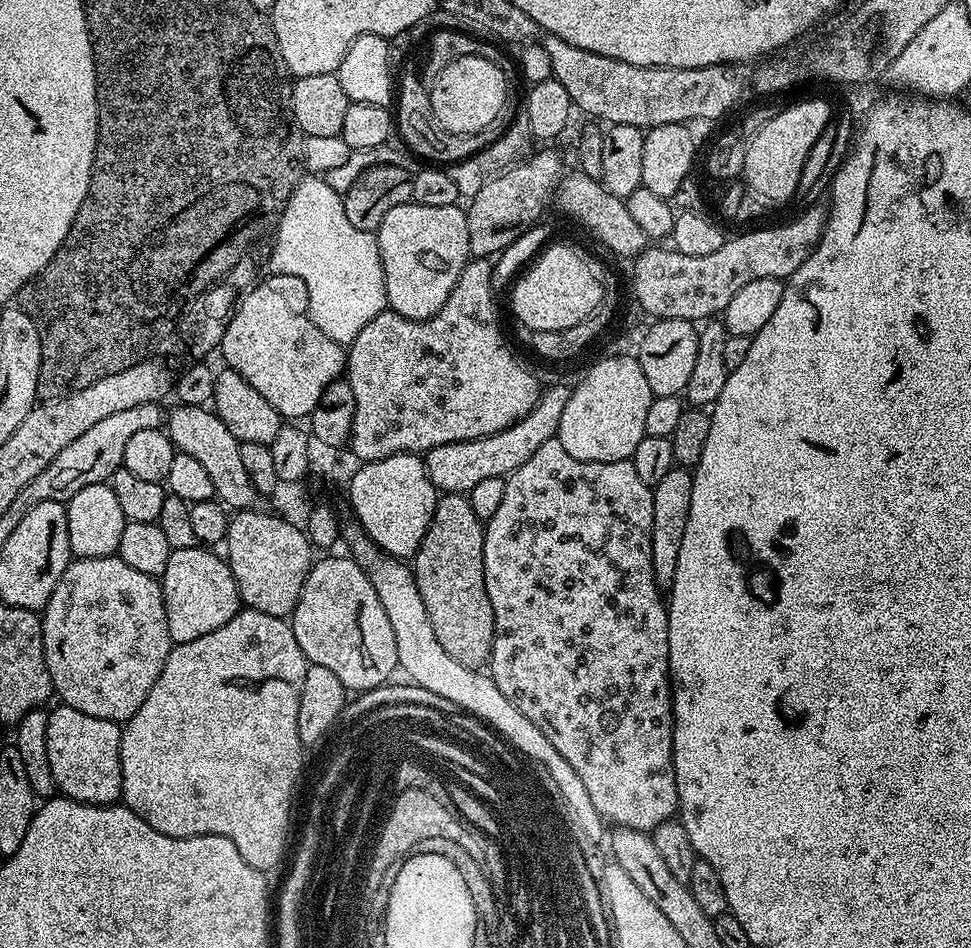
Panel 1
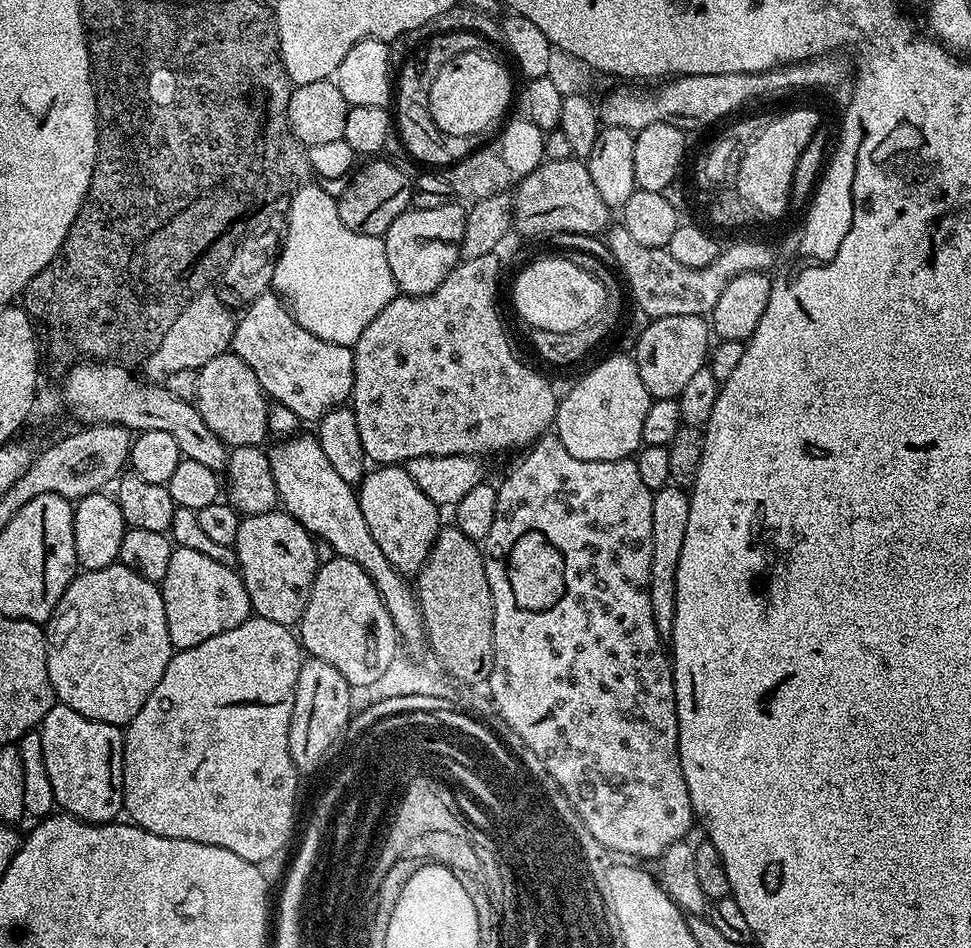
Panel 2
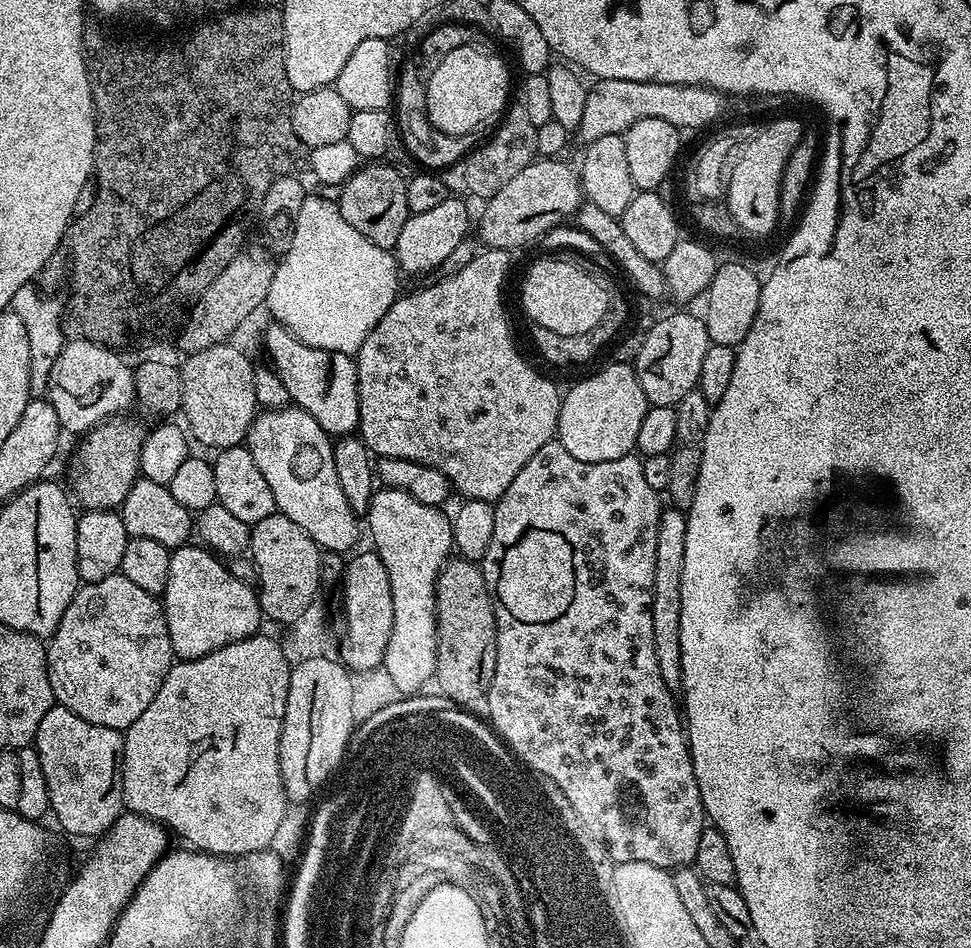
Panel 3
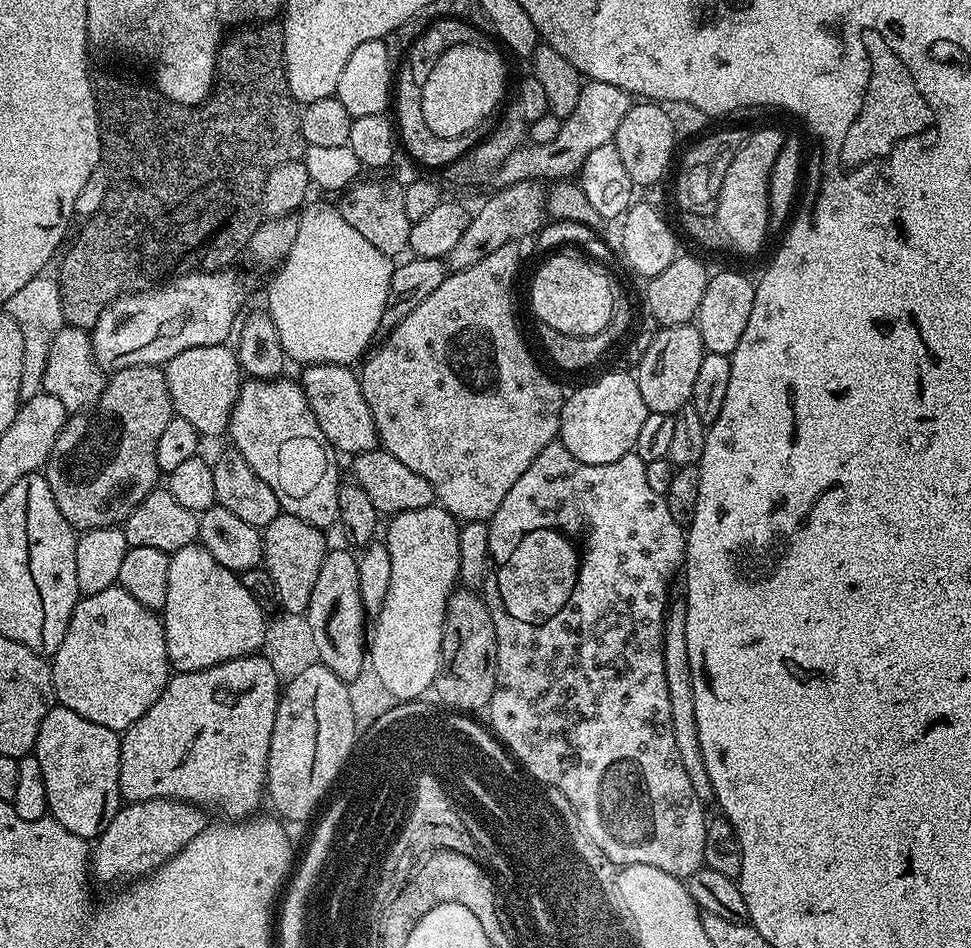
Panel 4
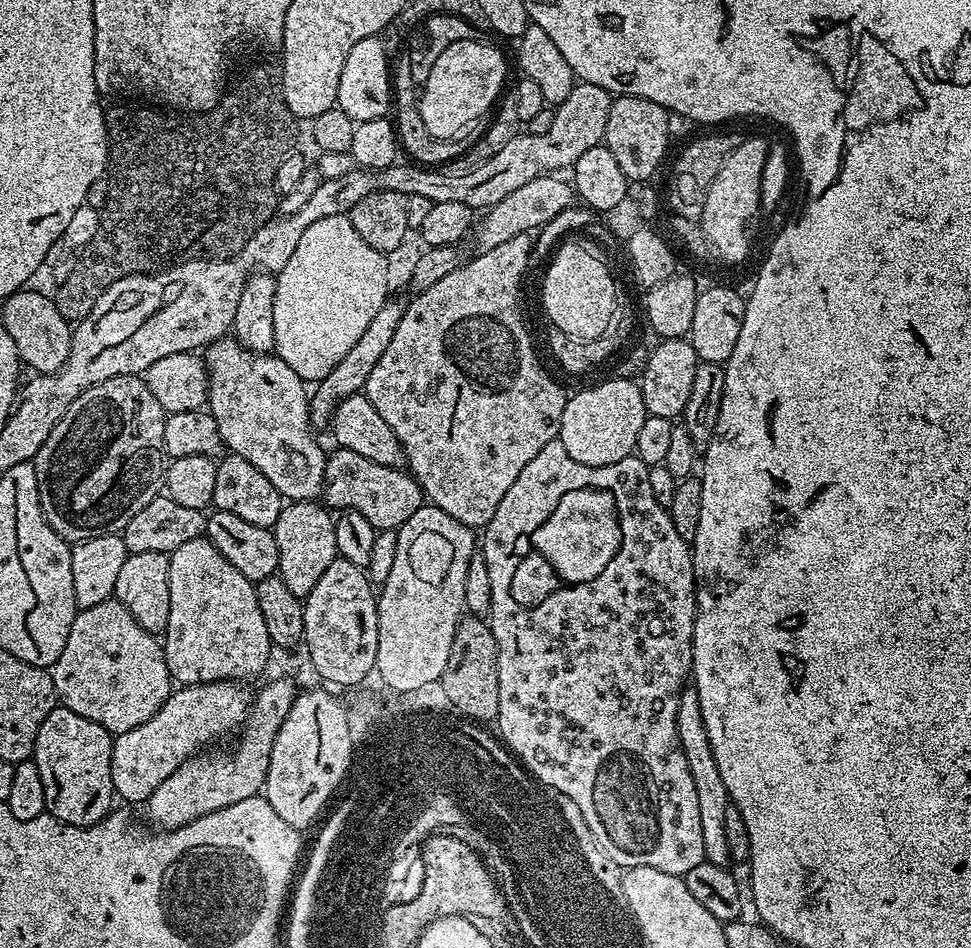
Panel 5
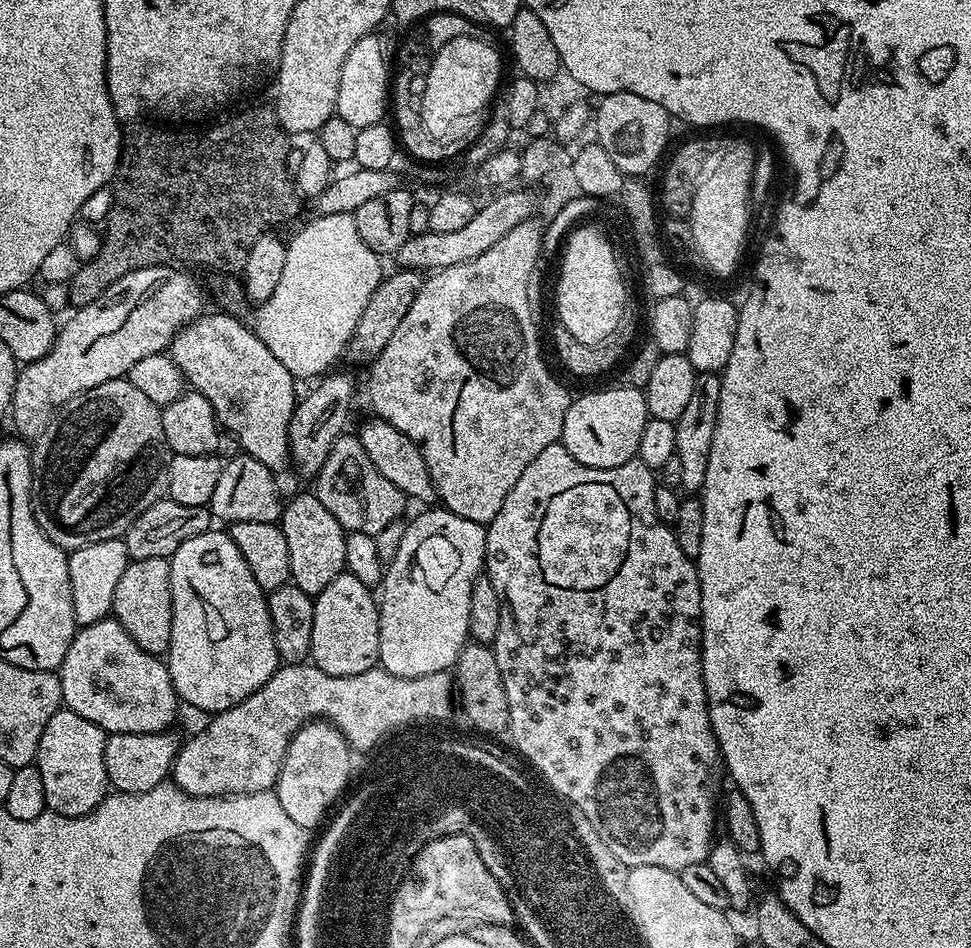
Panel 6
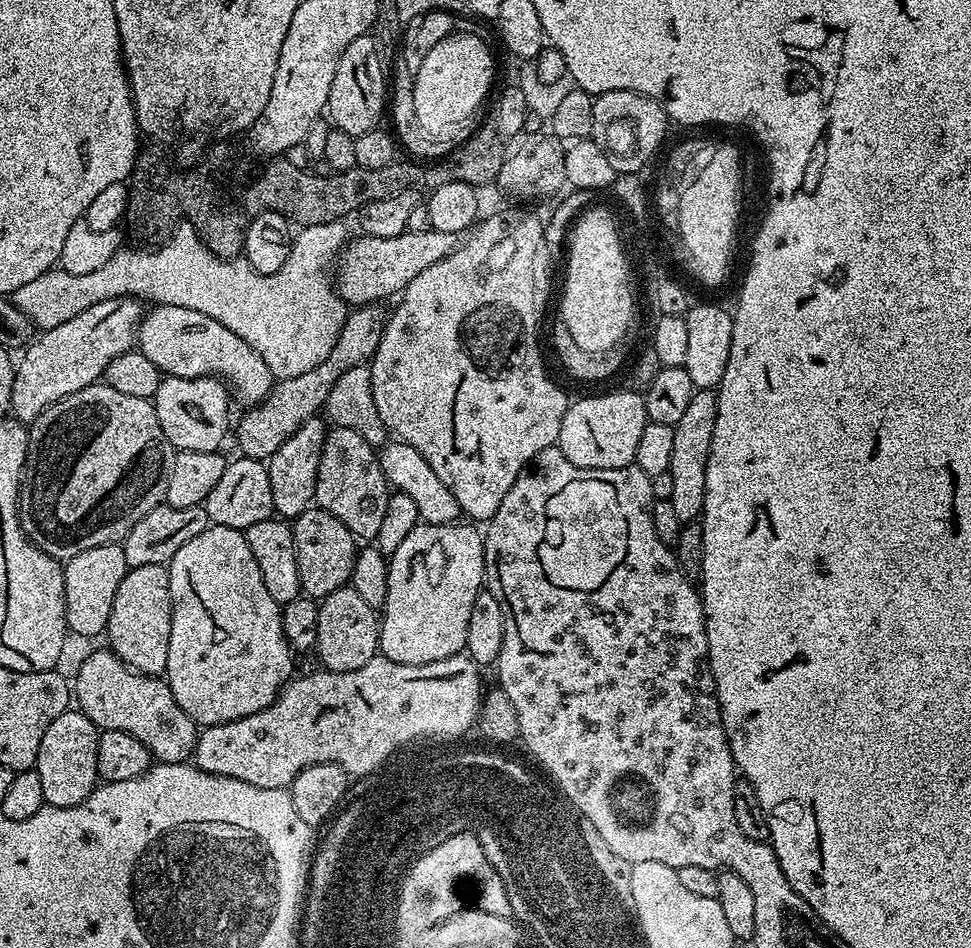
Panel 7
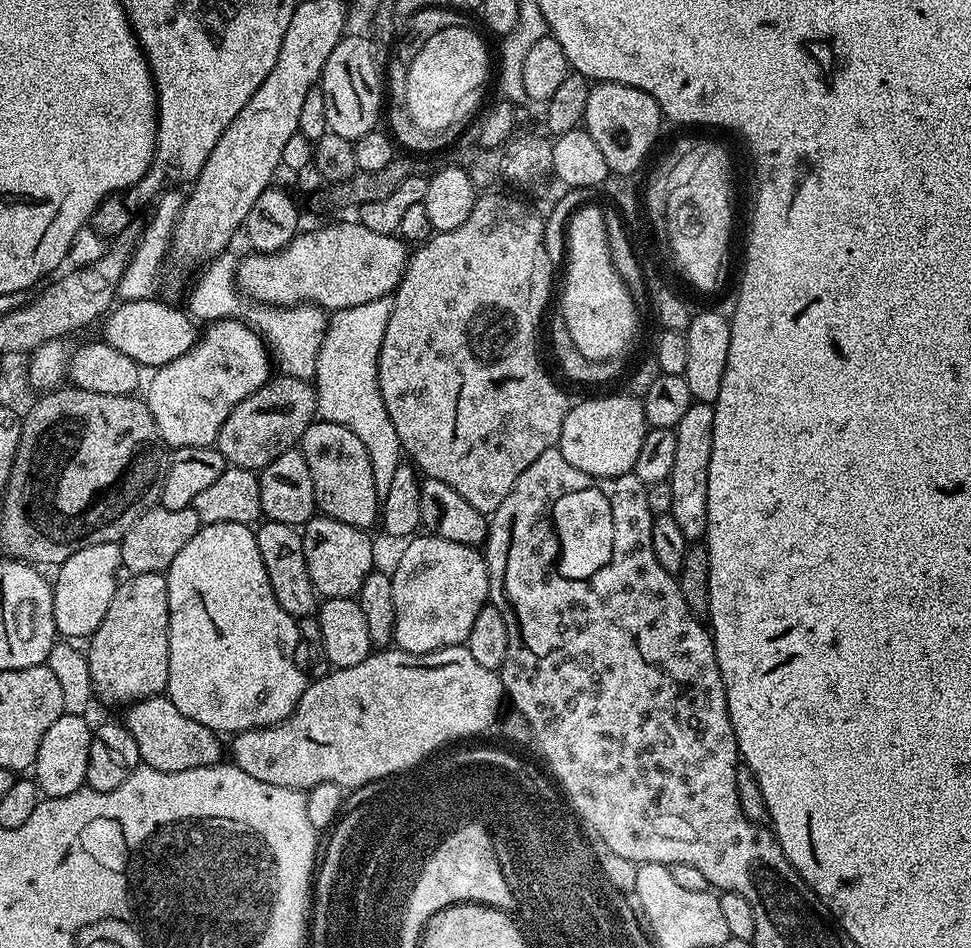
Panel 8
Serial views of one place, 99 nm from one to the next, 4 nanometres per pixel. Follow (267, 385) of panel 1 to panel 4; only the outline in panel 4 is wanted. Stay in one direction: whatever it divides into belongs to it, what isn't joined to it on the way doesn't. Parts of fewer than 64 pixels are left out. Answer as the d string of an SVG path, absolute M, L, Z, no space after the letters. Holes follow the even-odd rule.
M309 364L298 376L298 383L305 392L314 418L318 418L318 426L322 426L322 434L326 434L337 453L374 452L378 448L376 423L362 394L359 375L352 371L343 364Z

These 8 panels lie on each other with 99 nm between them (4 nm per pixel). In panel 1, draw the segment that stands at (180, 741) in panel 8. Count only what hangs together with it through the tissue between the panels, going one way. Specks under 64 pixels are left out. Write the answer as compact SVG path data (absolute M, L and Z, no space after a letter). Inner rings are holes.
M119 555L106 558L76 558L73 559L58 578L58 586L54 586L54 594L50 594L50 602L42 609L42 623L44 625L44 653L46 666L50 670L52 687L57 697L74 710L82 710L82 714L90 714L93 718L106 718L117 722L127 722L132 715L146 702L146 694L150 694L150 686L158 682L158 674L162 674L162 666L166 666L166 658L174 647L170 638L170 630L166 622L166 606L164 605L164 589L161 581L154 576L142 574L134 570L134 566L126 566Z

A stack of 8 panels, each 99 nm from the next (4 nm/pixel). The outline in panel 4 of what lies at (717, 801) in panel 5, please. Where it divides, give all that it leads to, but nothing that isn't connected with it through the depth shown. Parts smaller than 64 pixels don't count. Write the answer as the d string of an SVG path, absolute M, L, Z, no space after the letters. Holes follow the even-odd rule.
M683 599L669 603L662 630L662 664L666 670L666 694L670 694L670 726L674 726L674 746L682 758L682 770L690 778L690 786L701 802L713 799L710 774L702 762L702 746L698 746L698 718L694 718L694 682L690 674L690 653L686 650L686 606Z

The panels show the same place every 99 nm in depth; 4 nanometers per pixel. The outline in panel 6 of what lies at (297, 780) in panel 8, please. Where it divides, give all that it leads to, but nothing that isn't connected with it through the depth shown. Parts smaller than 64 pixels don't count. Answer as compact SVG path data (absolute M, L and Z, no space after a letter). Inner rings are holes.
M303 662L290 664L285 663L283 666L277 668L275 674L267 680L258 690L254 690L254 694L250 694L250 698L246 698L242 702L233 704L230 710L225 712L215 713L211 717L212 720L205 726L201 732L196 732L188 741L179 745L176 753L176 760L172 764L172 771L170 773L171 783L175 784L177 788L181 788L186 794L191 796L245 796L246 794L254 794L255 792L269 791L275 785L280 767L282 766L282 758L286 758L286 750L290 746L292 736L304 723L317 718L326 720L333 724L336 729L341 732L345 740L355 741L359 745L372 744L373 740L382 738L383 736L392 733L395 727L401 725L401 721L408 720L408 717L425 716L425 715L440 715L441 712L447 708L448 696L454 692L454 680L448 672L439 672L438 674L426 674L422 678L398 678L394 674L385 672L383 668L375 666L372 669L366 670L365 673L356 674L353 677L330 677L322 672L322 670L315 667L311 662Z

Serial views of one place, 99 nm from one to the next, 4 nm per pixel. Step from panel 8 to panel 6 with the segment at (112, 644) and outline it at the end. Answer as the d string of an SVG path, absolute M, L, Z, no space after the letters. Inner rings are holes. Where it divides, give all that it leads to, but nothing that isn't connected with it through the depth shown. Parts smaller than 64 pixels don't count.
M169 557L129 559L126 571L114 590L112 616L142 648L152 656L163 657L170 646L172 625L172 591Z

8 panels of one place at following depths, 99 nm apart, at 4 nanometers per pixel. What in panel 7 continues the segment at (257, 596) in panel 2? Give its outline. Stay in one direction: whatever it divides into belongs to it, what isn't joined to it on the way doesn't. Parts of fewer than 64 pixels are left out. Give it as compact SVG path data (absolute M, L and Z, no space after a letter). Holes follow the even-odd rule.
M311 506L291 521L294 550L298 554L298 578L305 597L323 598L347 585L352 579L358 551L357 537L352 535L334 514L324 508Z

